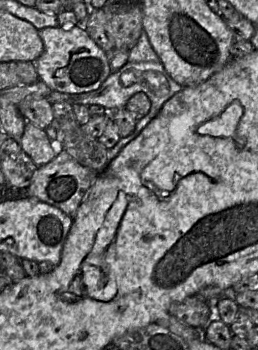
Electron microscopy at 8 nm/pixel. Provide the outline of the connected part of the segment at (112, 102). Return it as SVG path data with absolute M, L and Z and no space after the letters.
M127 62L120 70L112 72L102 85L91 92L67 94L57 91L51 91L47 97L48 101L53 104L56 102L67 102L71 105L99 105L104 107L108 113L125 108L128 100L136 93L142 92L146 94L151 101L149 112L136 122L135 130L126 137L121 137L115 146L108 149L107 157L112 161L131 140L136 138L142 129L159 113L164 103L173 95L181 91L184 87L175 82L170 75L165 71L160 62Z

